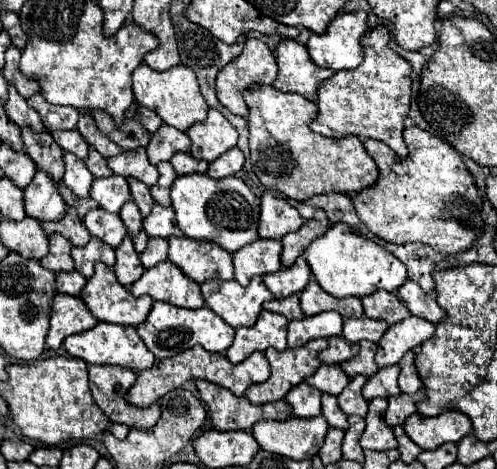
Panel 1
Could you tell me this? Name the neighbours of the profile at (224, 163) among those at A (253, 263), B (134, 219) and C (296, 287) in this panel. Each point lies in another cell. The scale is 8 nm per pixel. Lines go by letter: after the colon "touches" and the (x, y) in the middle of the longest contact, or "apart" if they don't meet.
A: apart
B: apart
C: apart

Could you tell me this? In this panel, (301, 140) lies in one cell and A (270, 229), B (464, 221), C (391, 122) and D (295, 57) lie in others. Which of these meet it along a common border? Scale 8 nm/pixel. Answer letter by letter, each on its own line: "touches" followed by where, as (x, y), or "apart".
A: touches (273, 192)
B: touches (377, 167)
C: touches (327, 136)
D: touches (295, 93)

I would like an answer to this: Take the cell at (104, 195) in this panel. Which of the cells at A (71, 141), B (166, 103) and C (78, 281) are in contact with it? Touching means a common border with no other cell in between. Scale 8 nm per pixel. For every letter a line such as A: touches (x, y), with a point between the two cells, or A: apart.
A: apart
B: apart
C: apart

